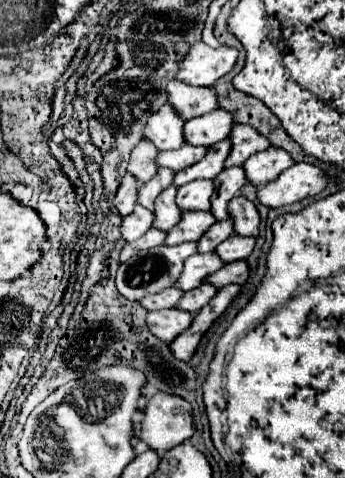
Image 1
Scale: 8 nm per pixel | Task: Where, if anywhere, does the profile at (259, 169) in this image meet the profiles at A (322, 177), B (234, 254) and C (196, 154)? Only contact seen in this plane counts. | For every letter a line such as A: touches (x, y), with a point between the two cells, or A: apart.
A: touches (278, 176)
B: apart
C: apart

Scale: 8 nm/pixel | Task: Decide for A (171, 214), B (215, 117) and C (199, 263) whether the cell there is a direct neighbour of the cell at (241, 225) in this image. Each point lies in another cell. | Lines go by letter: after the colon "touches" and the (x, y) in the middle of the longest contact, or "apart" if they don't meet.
A: apart
B: apart
C: apart

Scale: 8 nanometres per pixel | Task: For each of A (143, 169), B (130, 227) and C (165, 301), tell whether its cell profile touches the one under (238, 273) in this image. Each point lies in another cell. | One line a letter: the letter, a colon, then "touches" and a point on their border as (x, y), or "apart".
A: apart
B: apart
C: apart

